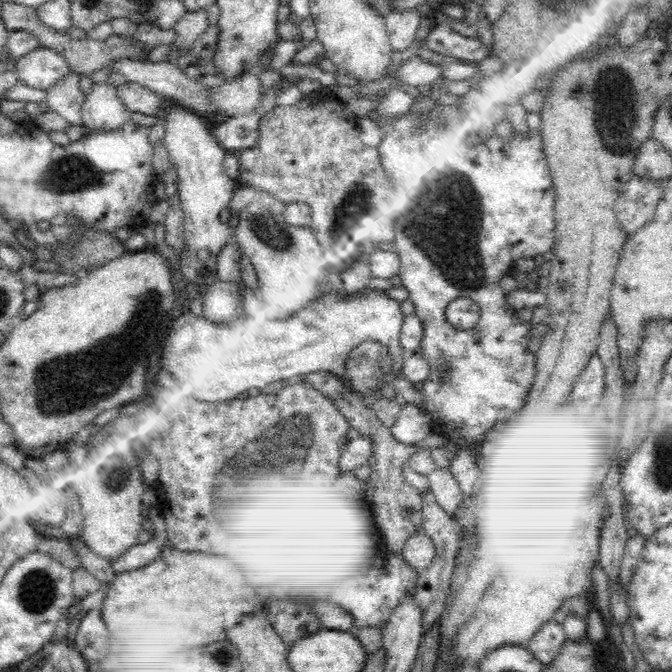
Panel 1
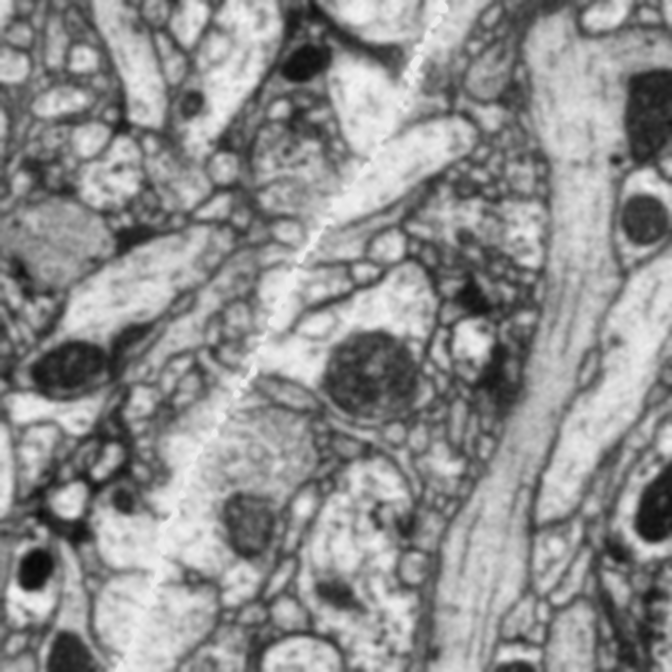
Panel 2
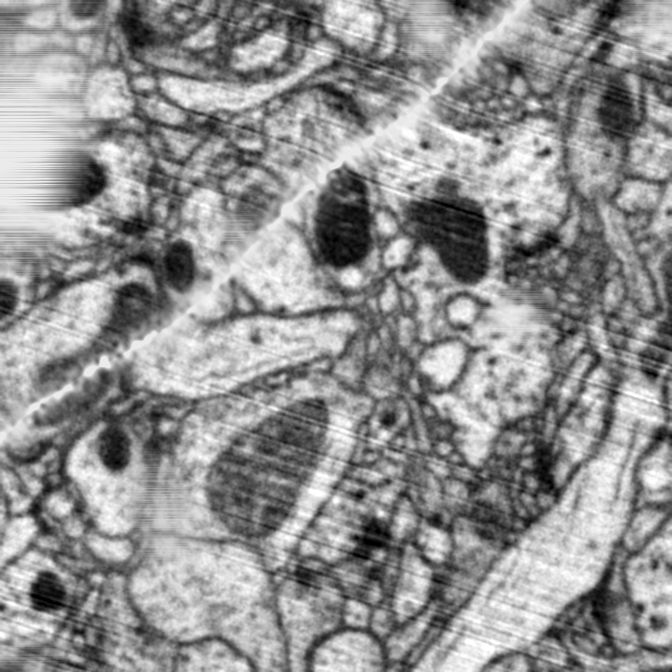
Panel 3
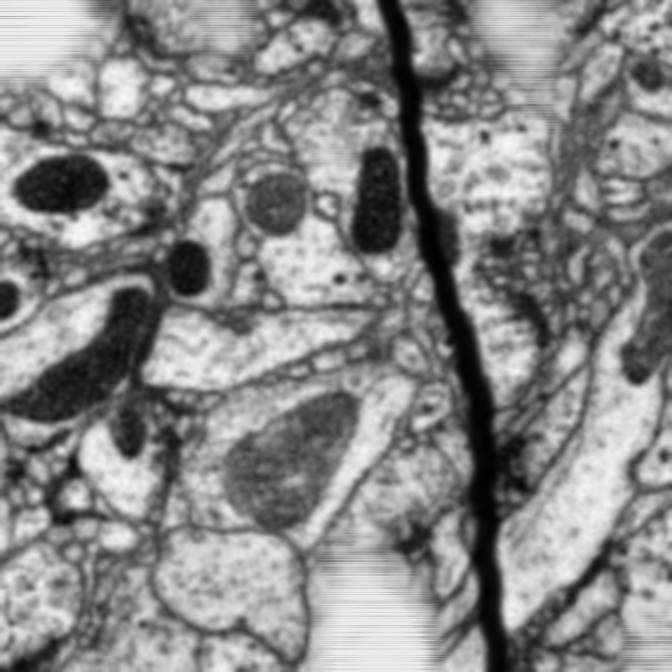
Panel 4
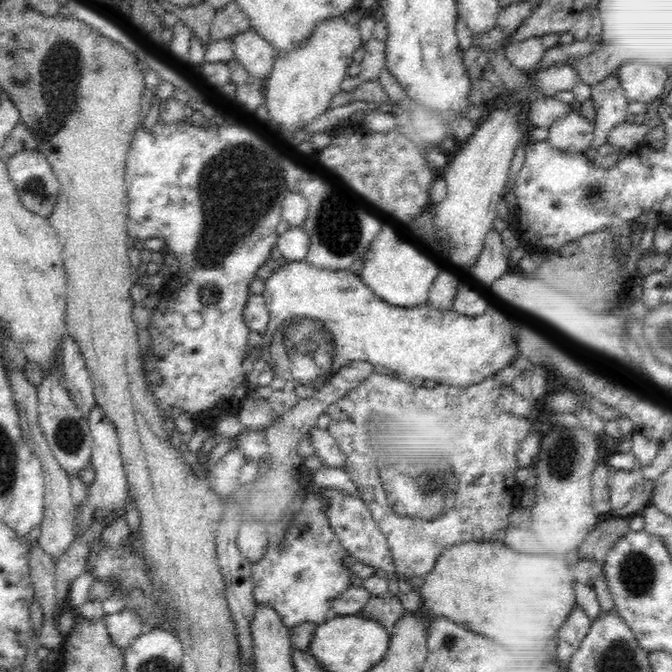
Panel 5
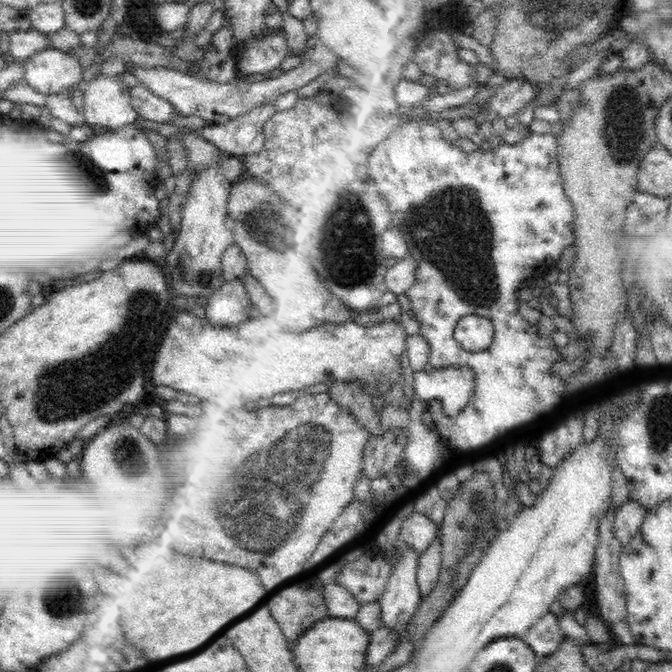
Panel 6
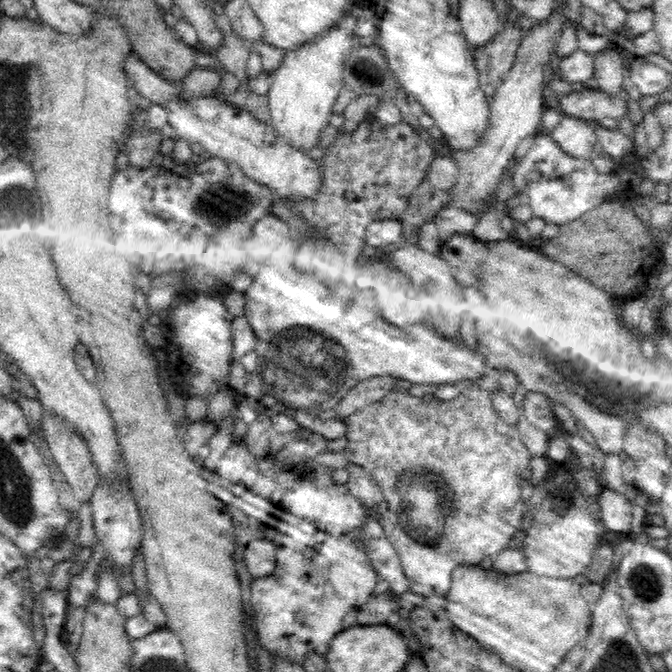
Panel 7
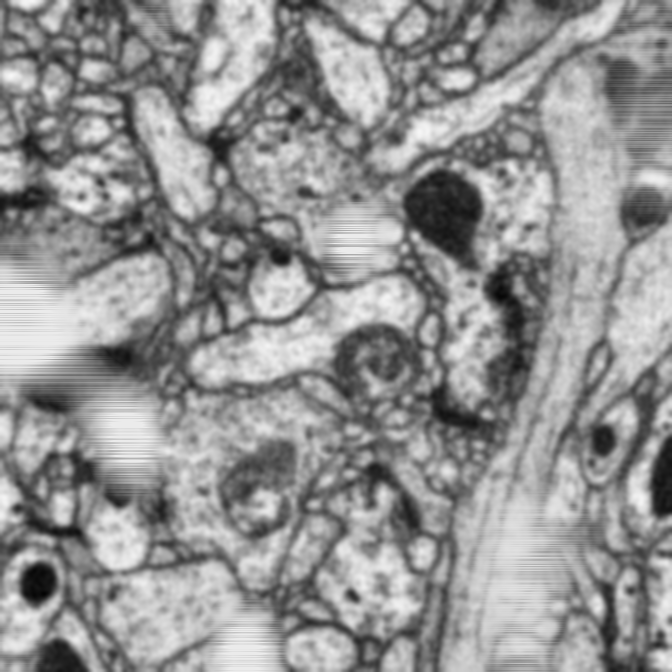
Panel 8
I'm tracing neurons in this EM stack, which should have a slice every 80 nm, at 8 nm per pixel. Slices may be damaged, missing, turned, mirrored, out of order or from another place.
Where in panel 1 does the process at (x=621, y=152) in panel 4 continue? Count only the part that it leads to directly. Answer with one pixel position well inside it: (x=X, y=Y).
(x=652, y=161)

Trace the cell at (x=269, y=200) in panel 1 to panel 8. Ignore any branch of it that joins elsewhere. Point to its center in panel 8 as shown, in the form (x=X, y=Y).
(x=278, y=287)

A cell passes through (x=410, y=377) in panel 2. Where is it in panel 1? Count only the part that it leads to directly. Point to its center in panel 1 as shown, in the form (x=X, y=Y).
(x=357, y=338)

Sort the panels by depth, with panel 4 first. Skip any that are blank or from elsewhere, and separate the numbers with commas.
4, 3, 6, 1, 5, 8, 7, 2

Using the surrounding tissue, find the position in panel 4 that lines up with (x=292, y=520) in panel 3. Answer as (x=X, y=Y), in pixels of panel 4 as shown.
(x=316, y=514)

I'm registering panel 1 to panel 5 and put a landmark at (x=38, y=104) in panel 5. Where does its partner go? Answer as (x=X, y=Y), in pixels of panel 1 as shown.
(x=636, y=125)

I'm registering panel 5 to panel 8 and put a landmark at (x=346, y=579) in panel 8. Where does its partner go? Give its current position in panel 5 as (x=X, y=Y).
(x=331, y=570)

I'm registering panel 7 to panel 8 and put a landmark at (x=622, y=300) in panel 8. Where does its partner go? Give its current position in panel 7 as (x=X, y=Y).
(x=58, y=302)

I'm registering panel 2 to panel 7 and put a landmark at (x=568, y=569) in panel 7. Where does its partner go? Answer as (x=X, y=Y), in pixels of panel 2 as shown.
(x=117, y=558)

